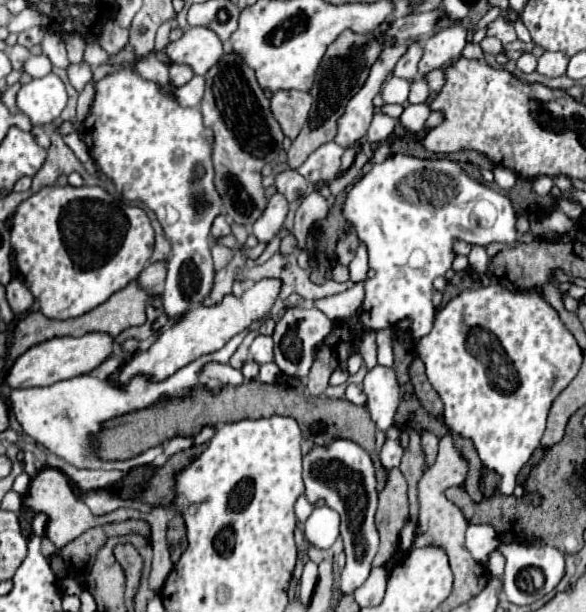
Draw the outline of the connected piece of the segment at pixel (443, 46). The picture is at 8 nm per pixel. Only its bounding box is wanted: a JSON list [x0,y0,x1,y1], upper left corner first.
[418,26,466,76]

